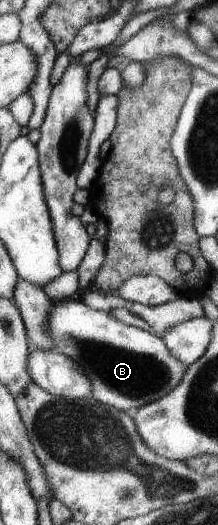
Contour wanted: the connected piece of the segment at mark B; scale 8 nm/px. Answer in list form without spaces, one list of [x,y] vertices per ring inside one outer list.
[[[78,295],[51,302],[51,308],[49,308],[47,320],[45,320],[45,330],[53,342],[52,350],[71,358],[79,366],[80,372],[89,378],[91,398],[97,404],[113,406],[114,409],[123,412],[132,413],[133,410],[144,404],[159,400],[171,388],[175,388],[179,384],[179,380],[185,372],[186,365],[169,354],[169,350],[165,348],[160,337],[151,334],[150,331],[139,330],[134,326],[123,324],[123,321],[113,318],[110,311],[103,312],[103,310],[89,308],[84,302],[81,302]]]

